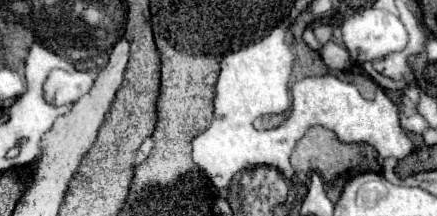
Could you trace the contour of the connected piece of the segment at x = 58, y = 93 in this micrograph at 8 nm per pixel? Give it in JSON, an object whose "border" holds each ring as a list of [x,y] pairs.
{"border":[[[54,69],[46,83],[44,83],[44,95],[46,103],[50,105],[72,105],[76,99],[80,99],[94,83],[94,73],[90,71],[62,71]]]}

